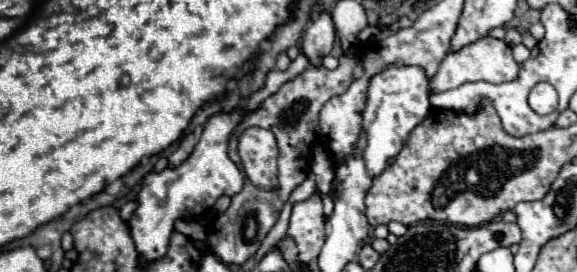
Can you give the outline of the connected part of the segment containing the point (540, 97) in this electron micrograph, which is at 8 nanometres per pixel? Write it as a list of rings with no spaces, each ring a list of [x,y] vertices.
[[[538,83],[528,95],[528,105],[538,115],[550,115],[552,111],[556,111],[556,103],[556,89],[550,83]]]

